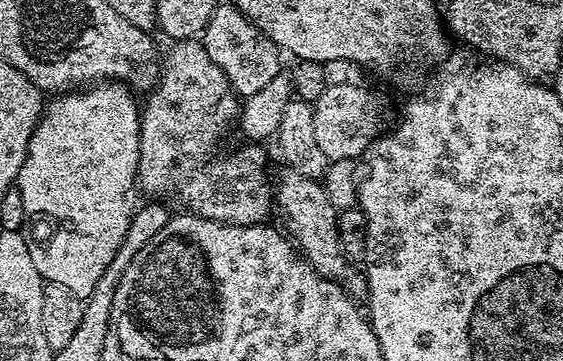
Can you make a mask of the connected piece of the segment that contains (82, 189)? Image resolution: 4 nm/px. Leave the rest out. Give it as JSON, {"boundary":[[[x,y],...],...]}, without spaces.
{"boundary":[[[103,80],[92,90],[83,90],[80,94],[75,92],[63,92],[46,103],[43,115],[39,117],[39,122],[35,125],[33,136],[29,140],[29,148],[25,160],[21,164],[21,172],[17,179],[17,185],[21,192],[21,200],[25,200],[25,237],[29,256],[33,259],[33,265],[37,272],[43,277],[44,283],[52,282],[61,284],[62,287],[69,288],[69,291],[76,294],[82,300],[86,300],[97,288],[97,280],[101,280],[105,268],[109,268],[109,260],[117,256],[117,248],[121,248],[121,240],[125,240],[125,232],[129,232],[131,217],[137,209],[135,194],[137,195],[137,179],[139,177],[139,119],[141,117],[140,103],[135,103],[135,98],[126,90],[124,83],[119,80]]]}

